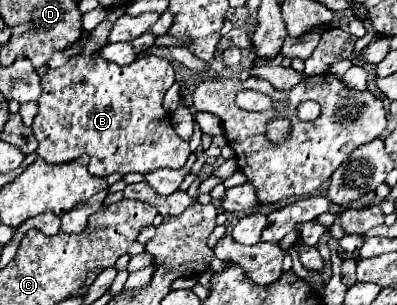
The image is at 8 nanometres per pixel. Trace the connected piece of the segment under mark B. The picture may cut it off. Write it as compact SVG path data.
M76 54L64 66L48 70L42 78L42 94L38 98L38 114L32 132L38 140L36 154L48 164L72 162L84 154L90 156L90 174L108 176L112 172L148 174L156 168L178 170L190 156L190 146L172 128L170 114L162 108L166 90L174 84L174 68L158 56L140 56L136 64L118 66L104 60L100 54Z

